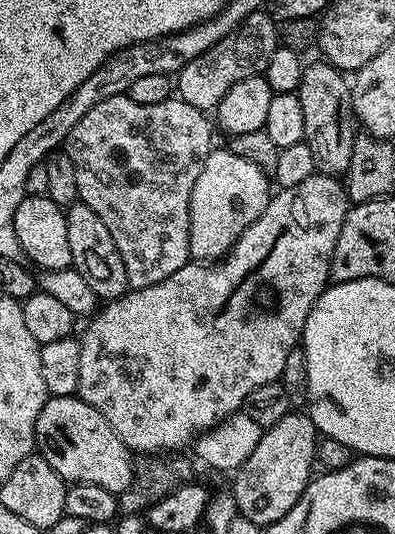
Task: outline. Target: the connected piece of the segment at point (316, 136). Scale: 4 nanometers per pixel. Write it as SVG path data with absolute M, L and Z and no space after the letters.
M326 61L310 63L306 65L300 80L297 97L303 105L304 143L309 144L317 155L316 171L327 176L340 177L351 162L355 135L355 120L346 77Z

